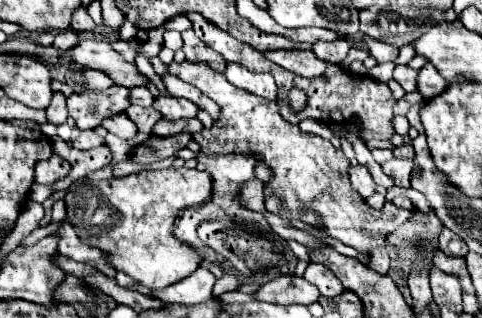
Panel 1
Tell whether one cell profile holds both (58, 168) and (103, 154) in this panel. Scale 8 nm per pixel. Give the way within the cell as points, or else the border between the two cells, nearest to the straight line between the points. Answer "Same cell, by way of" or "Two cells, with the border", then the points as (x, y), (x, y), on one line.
Two cells, with the border (49, 185), (55, 183), (57, 180), (67, 177), (68, 173), (71, 171), (71, 165), (67, 162), (67, 160), (65, 160), (62, 156), (54, 154)

